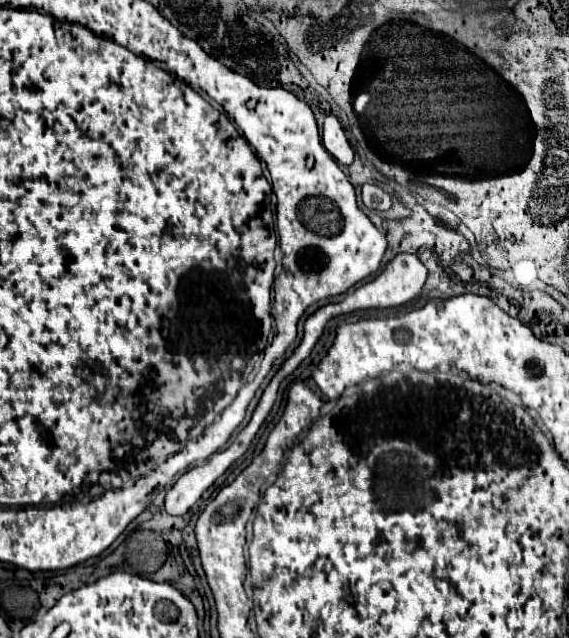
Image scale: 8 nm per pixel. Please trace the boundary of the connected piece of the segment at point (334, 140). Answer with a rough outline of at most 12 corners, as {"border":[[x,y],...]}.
{"border":[[328,115],[322,143],[338,163],[350,165],[354,151],[340,121]]}

